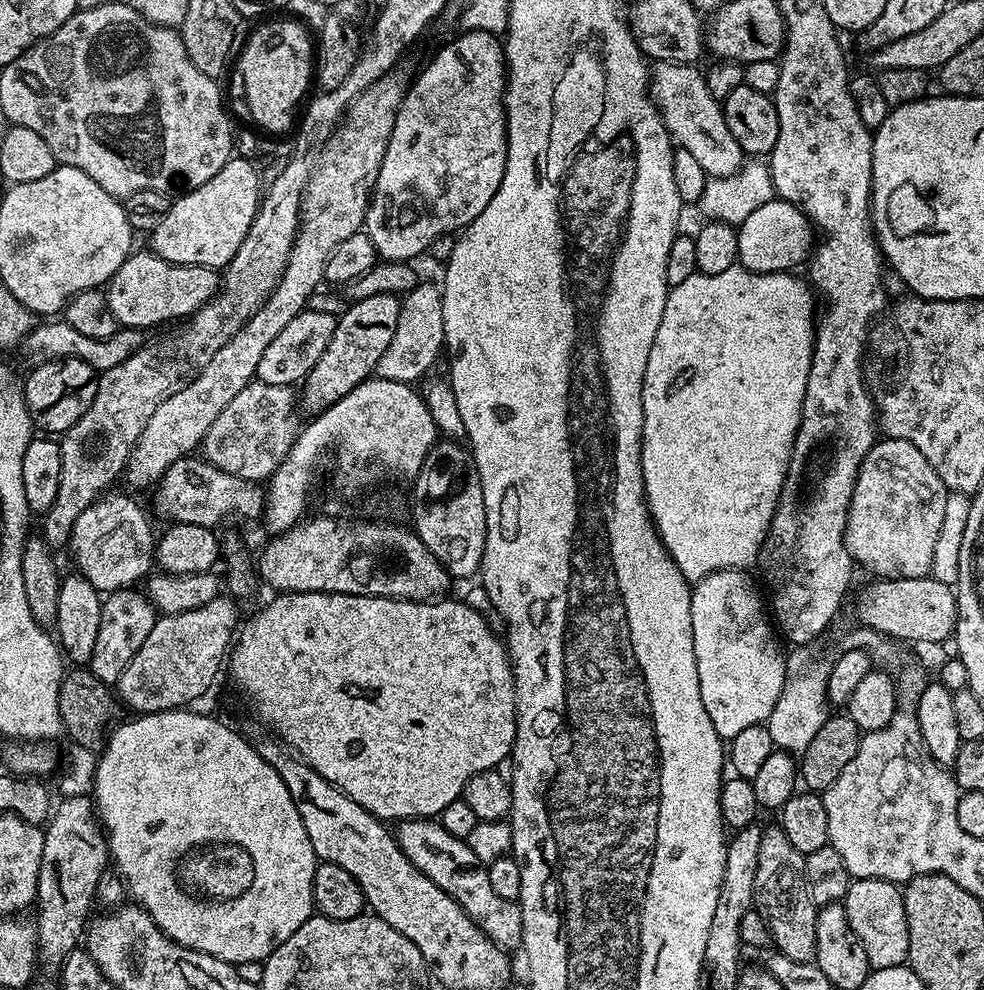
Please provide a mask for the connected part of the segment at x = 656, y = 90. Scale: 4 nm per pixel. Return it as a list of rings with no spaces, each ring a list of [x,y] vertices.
[[[657,63],[650,72],[650,91],[668,133],[679,147],[690,150],[698,166],[707,176],[729,176],[740,171],[746,163],[742,146],[730,134],[721,101],[716,100],[705,80],[705,73],[690,64]]]

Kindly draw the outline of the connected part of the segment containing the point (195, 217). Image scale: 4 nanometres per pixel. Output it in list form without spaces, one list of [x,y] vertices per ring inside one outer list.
[[[233,158],[202,186],[189,188],[172,200],[166,218],[150,233],[150,251],[171,264],[189,264],[223,270],[246,238],[262,201],[262,184],[255,163]]]

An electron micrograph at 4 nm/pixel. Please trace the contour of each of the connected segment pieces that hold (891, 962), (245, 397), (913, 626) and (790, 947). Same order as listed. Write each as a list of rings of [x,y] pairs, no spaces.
[[[878,878],[853,879],[842,903],[850,930],[858,934],[858,942],[862,942],[862,950],[866,950],[869,969],[898,967],[907,961],[910,934],[906,926],[904,893],[897,885]]]
[[[257,380],[251,381],[208,428],[200,447],[203,457],[216,468],[241,476],[249,483],[271,479],[302,429],[301,421],[298,422],[296,416],[298,398],[297,395],[295,398],[294,392],[291,385],[273,386]]]
[[[931,575],[873,582],[856,610],[863,627],[893,641],[913,640],[916,644],[936,644],[955,633],[956,593],[949,585],[933,580]]]
[[[778,826],[765,827],[762,831],[762,846],[758,846],[758,870],[754,874],[752,902],[756,912],[769,928],[775,951],[805,963],[816,955],[814,922],[817,904],[810,898],[806,882],[804,856],[790,843],[790,838]]]

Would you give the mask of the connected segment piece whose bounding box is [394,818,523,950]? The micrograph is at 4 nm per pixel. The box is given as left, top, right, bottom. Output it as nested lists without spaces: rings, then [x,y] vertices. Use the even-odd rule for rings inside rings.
[[[417,818],[401,820],[395,825],[396,845],[406,854],[406,858],[434,886],[446,890],[462,910],[497,946],[505,950],[519,949],[522,936],[522,914],[519,903],[502,898],[490,886],[490,874],[485,864],[470,850],[467,840],[454,838],[454,834],[446,834],[446,830],[435,819]]]

